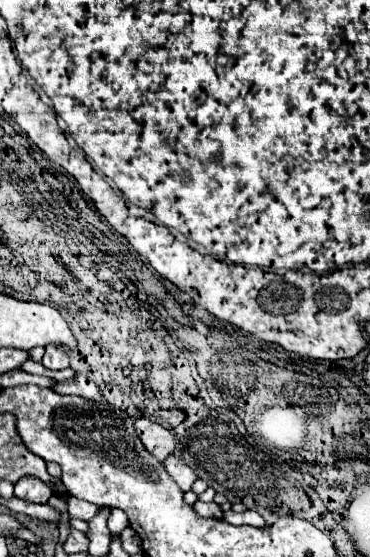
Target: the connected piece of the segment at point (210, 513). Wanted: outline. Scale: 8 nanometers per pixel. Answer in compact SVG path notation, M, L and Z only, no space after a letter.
M196 501L194 505L192 505L192 509L200 515L200 517L222 517L222 511L220 511L220 507L212 501L212 503L202 503L202 501Z

